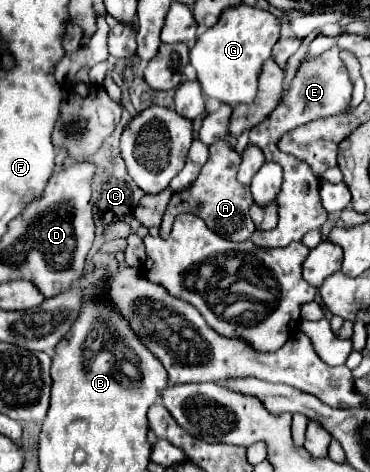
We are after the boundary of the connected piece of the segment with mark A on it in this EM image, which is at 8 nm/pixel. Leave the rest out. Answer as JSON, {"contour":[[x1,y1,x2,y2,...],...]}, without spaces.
{"contour":[[228,140,214,142,210,146,210,158,204,164,200,176,194,180,194,184,190,188,182,190,182,192,172,194,172,200,170,200,170,204,168,204,168,208,162,216,160,236,166,238,170,234,172,222,178,214,192,212,192,214,204,218,206,226,218,236,222,236,226,240,234,240,234,242,248,240,252,236,252,232,256,230,254,222,250,218,250,206,254,202,252,202,252,196,250,196,250,186,240,184,238,178,236,178,238,166,240,166,240,154,228,144]]}

